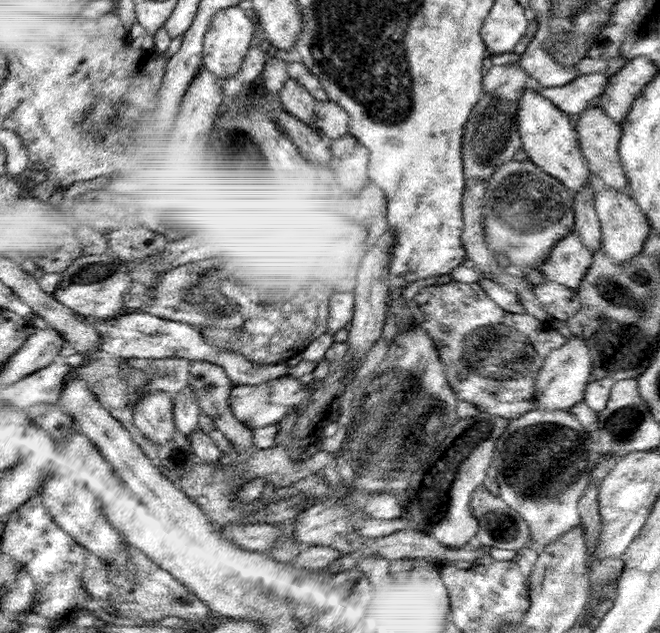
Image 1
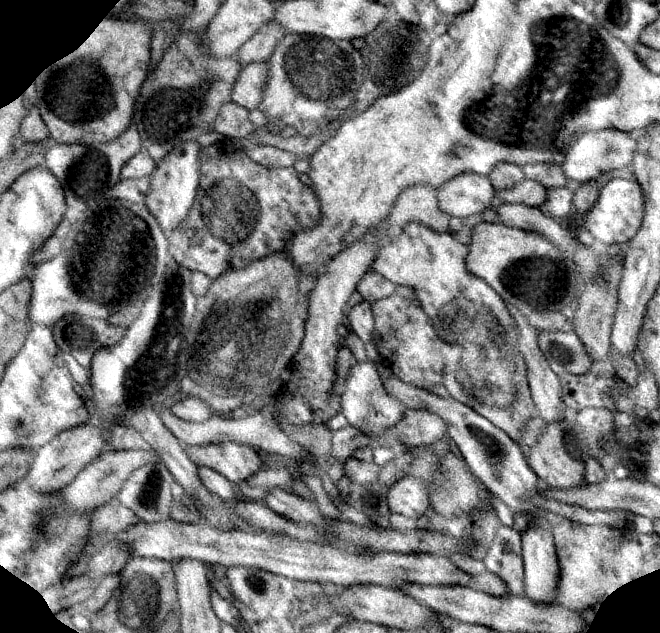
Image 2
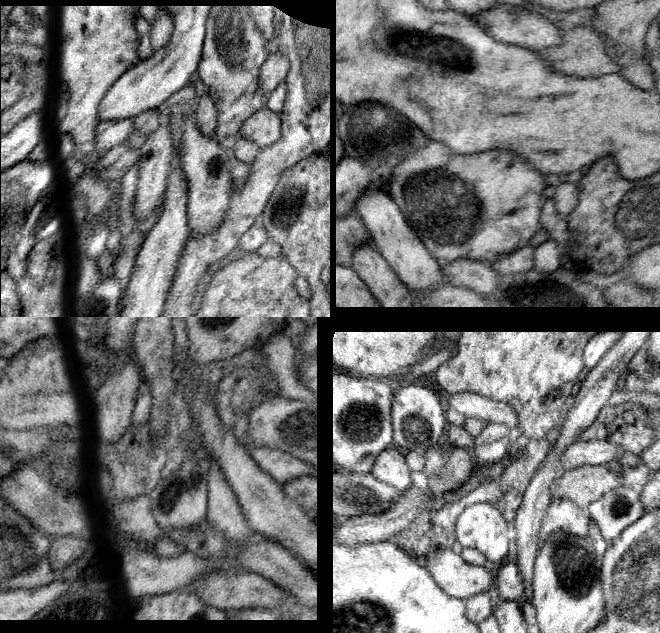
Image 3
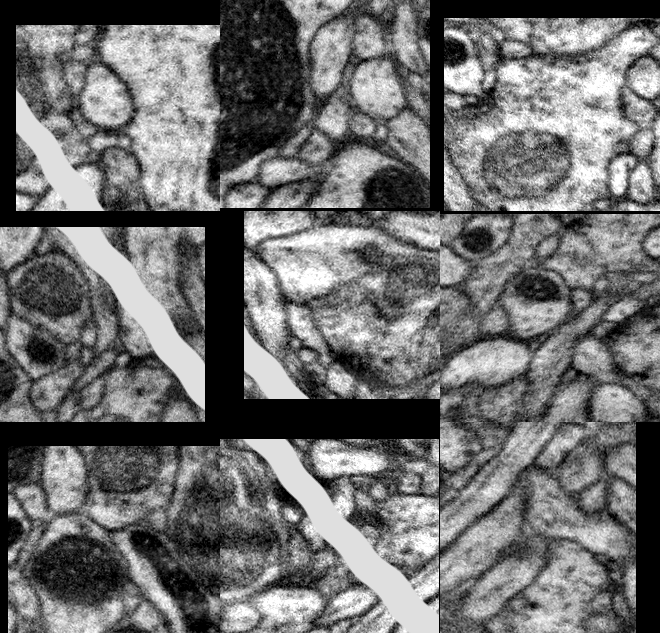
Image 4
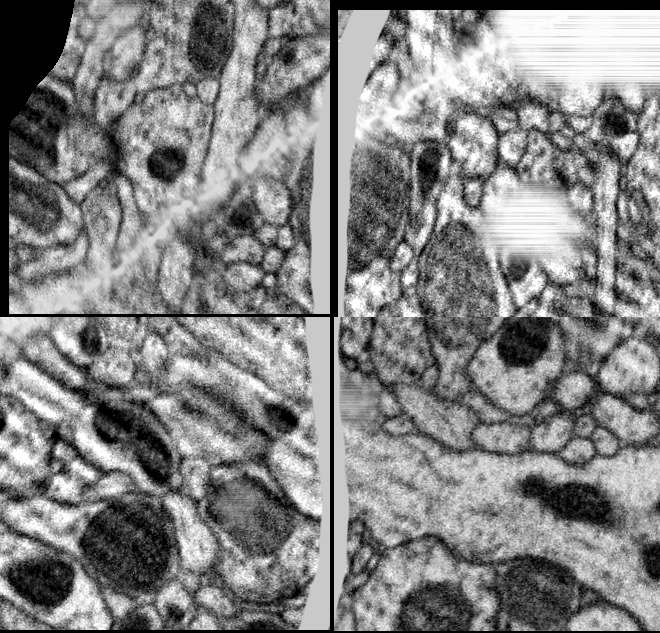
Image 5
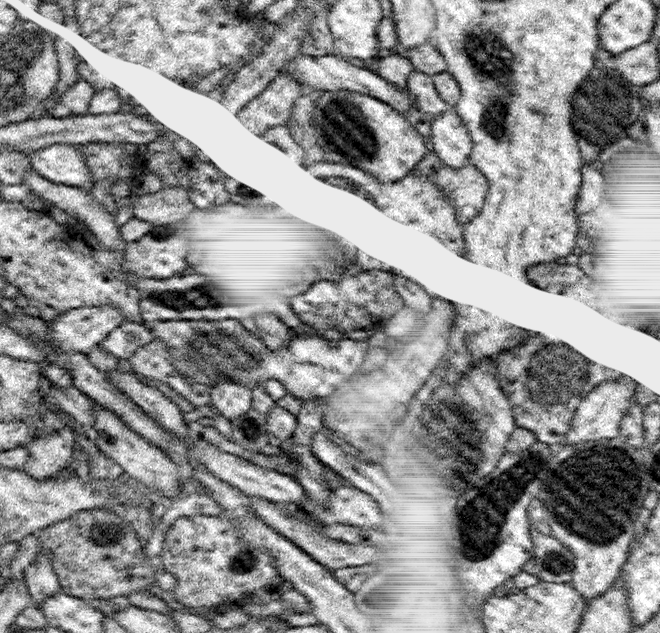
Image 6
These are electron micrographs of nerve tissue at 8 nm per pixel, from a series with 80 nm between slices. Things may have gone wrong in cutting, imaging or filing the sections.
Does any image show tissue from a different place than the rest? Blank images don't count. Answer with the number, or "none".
none

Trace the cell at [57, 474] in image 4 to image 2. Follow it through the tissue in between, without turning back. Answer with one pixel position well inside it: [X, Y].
[173, 182]

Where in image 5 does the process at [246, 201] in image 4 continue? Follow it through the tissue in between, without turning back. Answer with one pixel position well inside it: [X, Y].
[507, 437]

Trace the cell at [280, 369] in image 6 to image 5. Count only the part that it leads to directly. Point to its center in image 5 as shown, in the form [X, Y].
[368, 197]

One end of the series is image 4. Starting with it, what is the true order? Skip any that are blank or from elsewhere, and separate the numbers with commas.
4, 1, 2, 6, 3, 5

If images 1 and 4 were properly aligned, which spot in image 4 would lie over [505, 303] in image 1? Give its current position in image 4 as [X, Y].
[95, 396]

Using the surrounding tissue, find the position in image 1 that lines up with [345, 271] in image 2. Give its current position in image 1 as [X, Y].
[368, 315]

